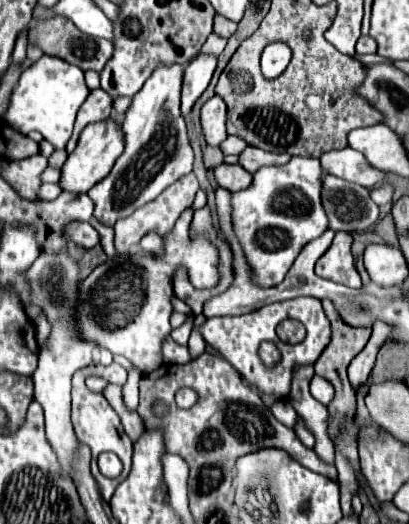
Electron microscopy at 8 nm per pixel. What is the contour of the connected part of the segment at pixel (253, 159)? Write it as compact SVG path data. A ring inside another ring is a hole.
M245 147L239 153L239 165L249 173L257 171L263 165L285 165L289 159L291 159L291 155L287 155L287 153L277 155L277 153L267 153L263 149L257 149L257 147Z

